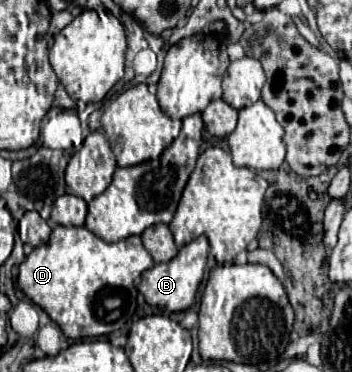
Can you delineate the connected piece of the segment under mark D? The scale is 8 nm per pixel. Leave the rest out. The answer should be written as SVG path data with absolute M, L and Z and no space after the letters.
M56 226L50 234L50 240L42 246L36 246L20 264L18 286L34 304L38 304L62 328L66 338L72 340L96 338L120 330L126 324L126 320L134 314L138 296L134 280L152 266L154 260L144 248L140 236L128 236L120 242L108 244L98 236L94 236L90 230L86 230L84 226Z

